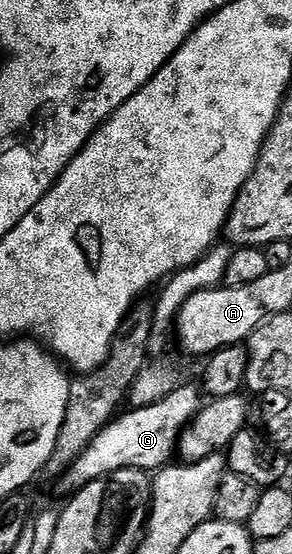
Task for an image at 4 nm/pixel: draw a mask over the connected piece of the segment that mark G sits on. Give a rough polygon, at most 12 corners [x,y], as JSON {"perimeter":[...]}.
{"perimeter":[[179,384],[114,418],[72,463],[73,495],[121,469],[171,464],[204,404]]}

